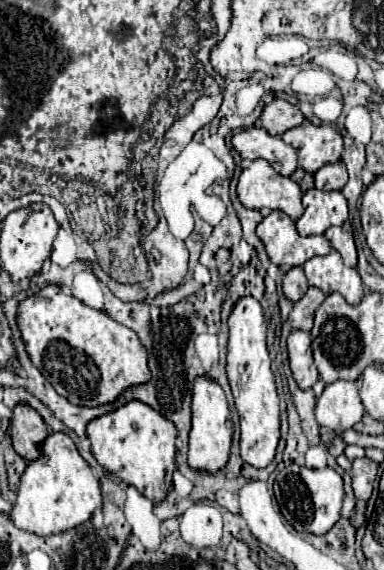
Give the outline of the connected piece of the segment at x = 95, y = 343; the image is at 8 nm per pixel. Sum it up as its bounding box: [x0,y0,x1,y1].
[18,285,152,405]

